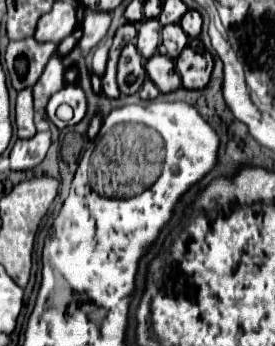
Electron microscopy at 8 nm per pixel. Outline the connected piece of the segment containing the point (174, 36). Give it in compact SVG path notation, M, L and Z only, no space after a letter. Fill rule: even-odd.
M170 25L170 27L164 29L164 35L166 35L166 31L168 31L168 37L164 37L164 39L176 41L176 43L178 43L178 49L176 49L176 51L182 51L184 45L186 45L186 35L182 33L182 29L180 29L178 25Z

